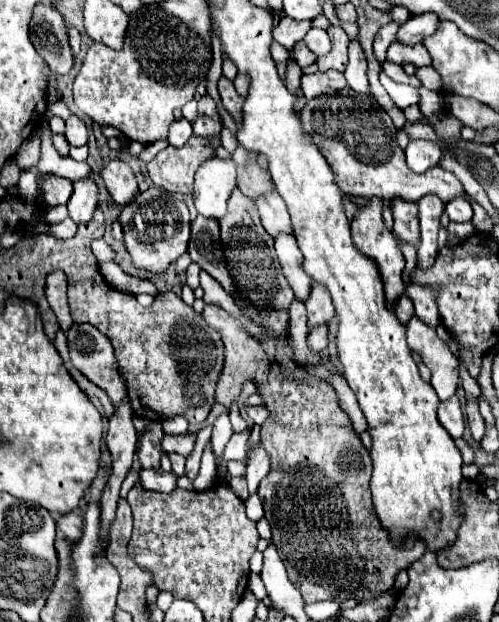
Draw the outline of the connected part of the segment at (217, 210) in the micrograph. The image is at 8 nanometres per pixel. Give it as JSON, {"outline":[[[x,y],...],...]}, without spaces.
{"outline":[[[206,159],[196,171],[194,205],[202,217],[222,219],[226,201],[236,187],[236,165],[232,159]]]}

